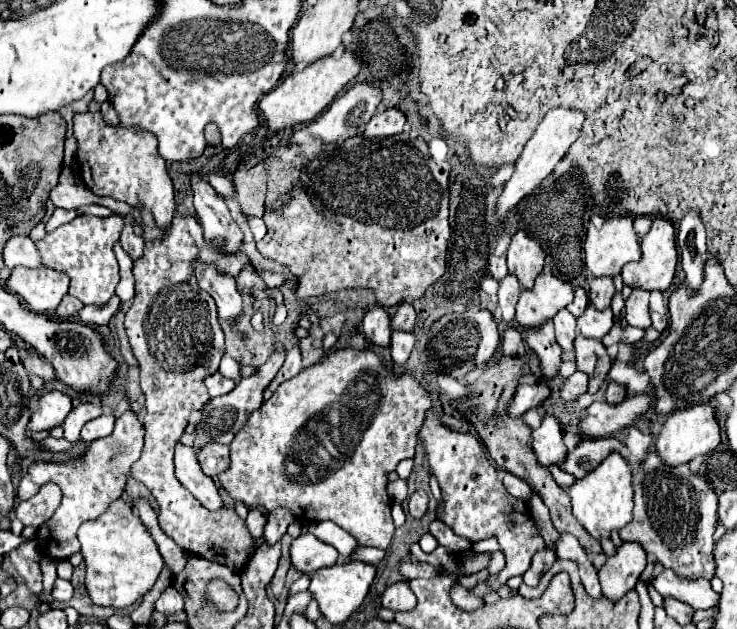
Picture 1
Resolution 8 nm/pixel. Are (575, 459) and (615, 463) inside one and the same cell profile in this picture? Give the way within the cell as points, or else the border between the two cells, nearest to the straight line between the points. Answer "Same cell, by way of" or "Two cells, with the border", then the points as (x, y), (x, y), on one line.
Two cells, with the border (578, 479), (591, 472), (613, 451), (621, 452), (626, 457), (626, 460), (629, 460), (632, 468)

